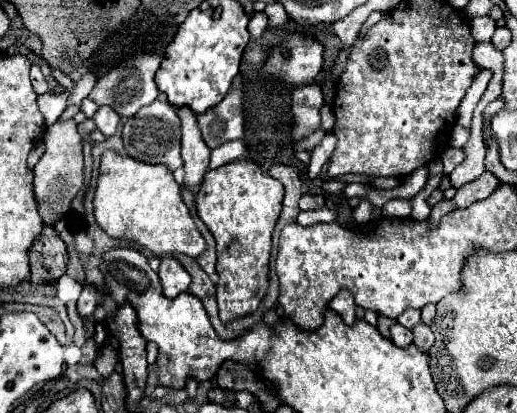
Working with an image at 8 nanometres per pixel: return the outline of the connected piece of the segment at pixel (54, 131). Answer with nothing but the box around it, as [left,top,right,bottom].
[33,119,83,223]

